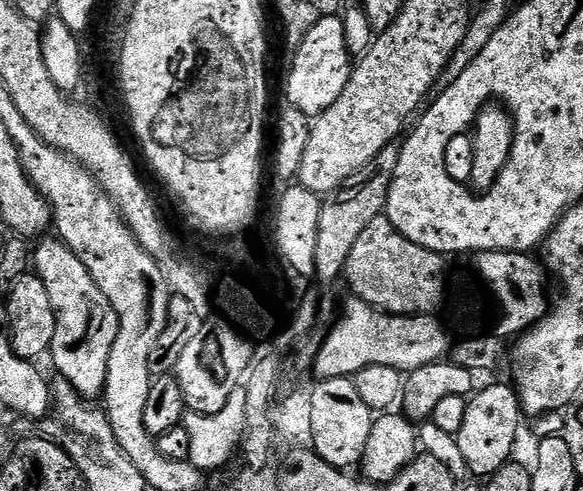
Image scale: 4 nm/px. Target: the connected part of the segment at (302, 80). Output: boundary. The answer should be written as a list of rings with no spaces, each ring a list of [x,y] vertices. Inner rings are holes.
[[[322,16],[319,24],[315,24],[315,28],[307,32],[303,44],[292,57],[293,67],[285,82],[288,105],[310,116],[327,112],[327,108],[331,108],[331,104],[335,104],[335,100],[343,96],[343,88],[347,88],[351,73],[351,55],[345,39],[344,21],[340,17]]]

